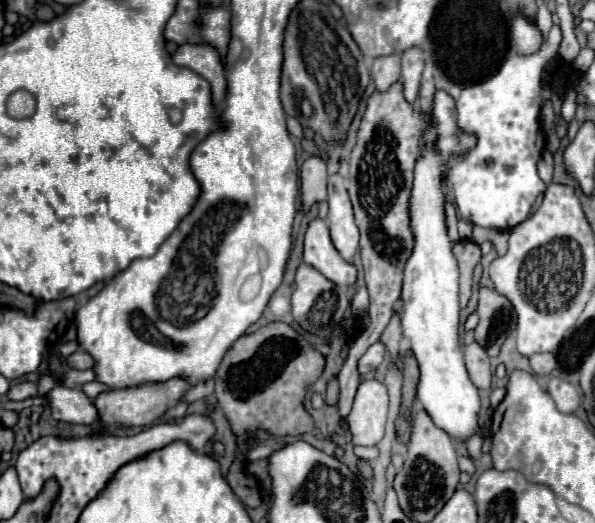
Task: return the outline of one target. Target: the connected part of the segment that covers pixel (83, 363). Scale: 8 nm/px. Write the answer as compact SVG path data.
M78 349L76 353L72 353L72 355L66 359L66 363L68 363L70 369L80 369L80 371L94 367L92 357L90 357L86 351L82 351L82 349Z

